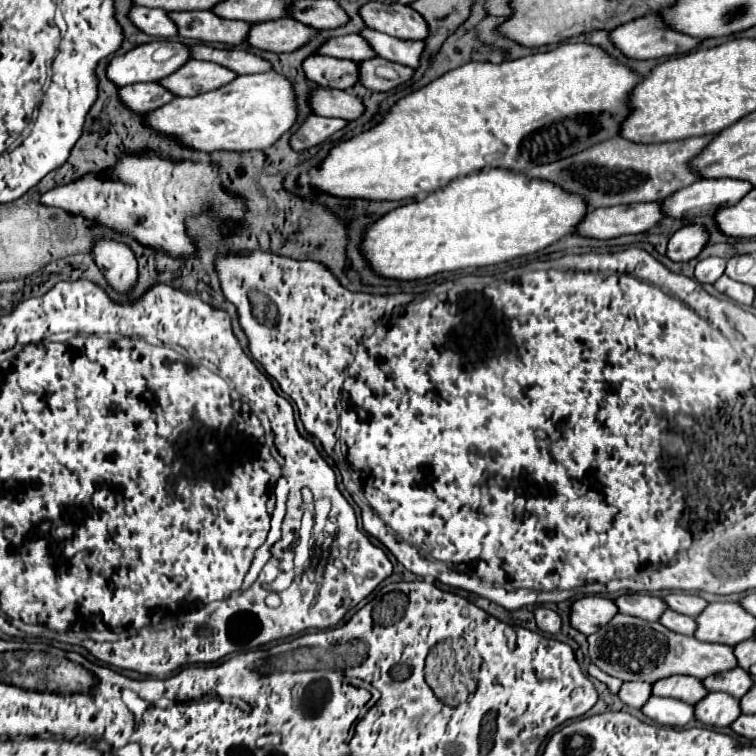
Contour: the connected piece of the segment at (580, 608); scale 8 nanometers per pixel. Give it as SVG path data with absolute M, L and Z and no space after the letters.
M583 596L571 606L571 626L589 636L607 624L617 612L619 610L611 598Z

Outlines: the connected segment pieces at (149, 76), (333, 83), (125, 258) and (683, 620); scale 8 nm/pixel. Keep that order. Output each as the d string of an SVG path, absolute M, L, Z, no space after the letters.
M153 40L135 46L123 56L115 56L107 66L107 76L117 86L135 82L157 82L191 60L191 48L177 40Z
M313 54L303 62L303 70L309 80L325 88L349 90L355 84L359 84L359 64L351 60Z
M99 240L95 244L93 254L95 264L99 266L105 280L115 292L119 294L133 292L139 278L139 270L133 252L125 244L113 240Z
M665 610L661 620L659 620L665 628L673 630L673 632L679 632L679 634L687 634L687 636L693 636L695 634L695 618L691 616L685 616L685 614L679 614L679 612L673 612L673 610Z

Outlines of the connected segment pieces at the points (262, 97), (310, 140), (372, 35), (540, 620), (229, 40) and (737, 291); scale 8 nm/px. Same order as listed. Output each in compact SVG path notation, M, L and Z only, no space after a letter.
M263 72L237 76L233 82L197 94L193 98L175 98L173 102L153 110L145 116L149 126L157 132L173 134L183 144L203 152L215 150L265 150L281 138L297 122L295 88L283 74Z
M309 116L305 124L291 136L291 146L301 152L311 146L317 146L325 142L329 136L339 132L341 128L347 126L347 120L341 118L323 118L323 116Z
M365 28L361 32L361 36L371 44L371 48L377 52L377 56L391 60L391 62L399 62L405 64L409 68L419 68L421 64L421 54L425 50L425 44L421 40L399 40L399 38L391 38L389 34L383 32L375 32Z
M543 605L538 606L535 610L535 620L537 620L537 628L547 634L561 632L561 616Z
M211 10L175 12L169 16L177 24L181 38L191 38L191 40L201 40L201 42L221 42L221 44L239 46L245 42L247 30L251 30L249 22L219 18Z
M721 276L717 282L715 282L715 288L723 294L727 294L729 298L733 298L735 302L739 304L745 304L745 306L751 306L753 304L753 298L755 298L755 288L753 286L747 286L747 284L741 284L741 282L735 282L731 280L729 276Z

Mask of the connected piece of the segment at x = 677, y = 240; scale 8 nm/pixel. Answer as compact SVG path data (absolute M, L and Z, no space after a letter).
M685 224L671 236L667 246L667 256L673 262L687 262L699 256L699 252L707 246L707 242L709 242L709 232L703 224Z

